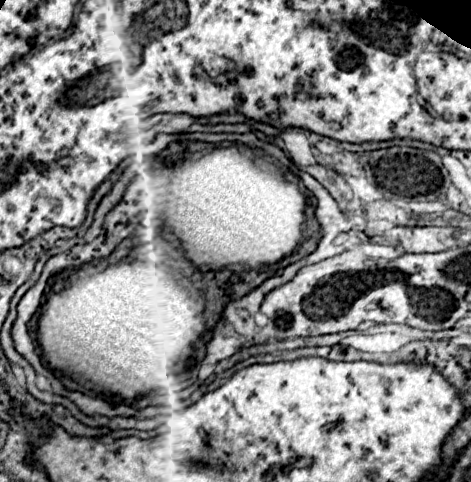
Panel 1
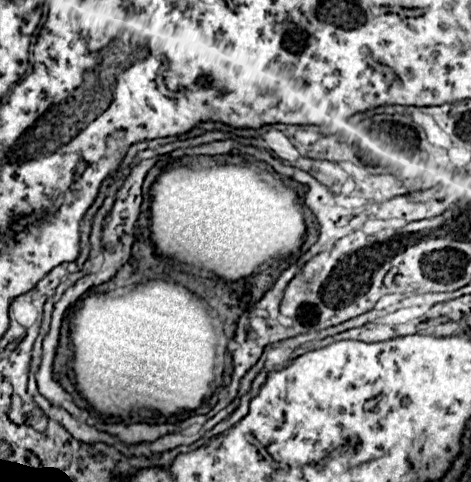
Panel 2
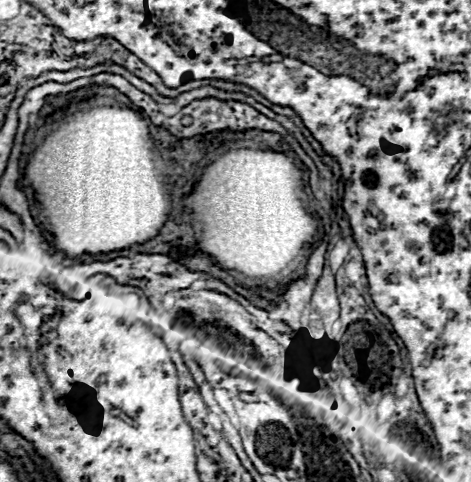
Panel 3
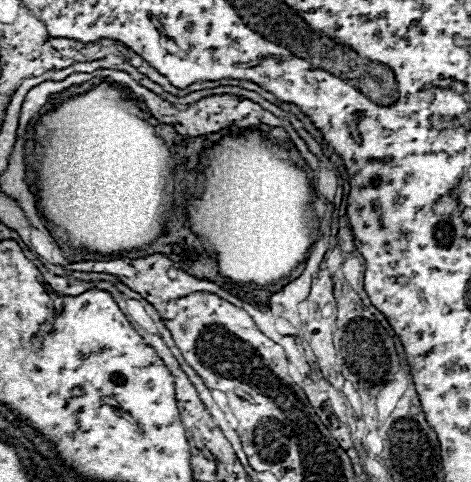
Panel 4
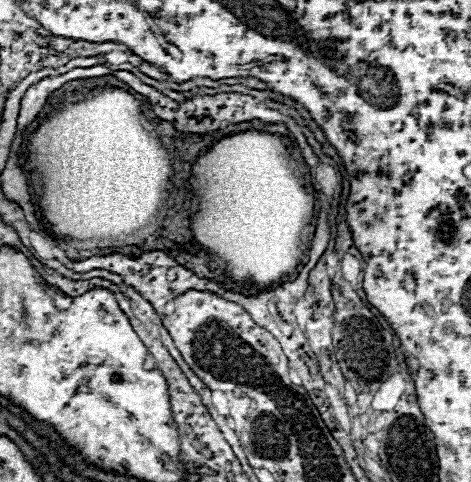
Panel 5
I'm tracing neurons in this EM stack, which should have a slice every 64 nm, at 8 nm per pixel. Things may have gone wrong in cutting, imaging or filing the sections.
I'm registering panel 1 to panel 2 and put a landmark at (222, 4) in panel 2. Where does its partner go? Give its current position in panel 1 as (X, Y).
(281, 4)

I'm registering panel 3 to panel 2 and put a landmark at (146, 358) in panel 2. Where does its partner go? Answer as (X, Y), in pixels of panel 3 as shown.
(91, 185)

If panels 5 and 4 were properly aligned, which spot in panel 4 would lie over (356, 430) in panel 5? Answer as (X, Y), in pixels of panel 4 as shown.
(356, 430)

